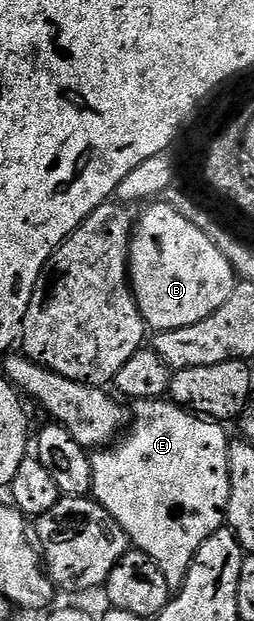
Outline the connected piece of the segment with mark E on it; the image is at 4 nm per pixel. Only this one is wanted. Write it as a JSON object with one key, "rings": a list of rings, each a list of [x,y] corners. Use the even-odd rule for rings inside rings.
{"rings":[[[153,398],[134,402],[132,408],[134,419],[131,422],[129,419],[128,429],[120,440],[99,449],[91,457],[92,497],[109,512],[116,524],[120,524],[120,528],[124,528],[133,549],[148,555],[156,568],[164,572],[164,580],[168,580],[171,591],[177,592],[184,584],[196,552],[200,552],[200,544],[204,544],[204,540],[208,540],[208,536],[217,530],[223,529],[226,521],[232,438],[226,435],[227,427],[223,423],[200,414],[191,414],[169,400]]]}

